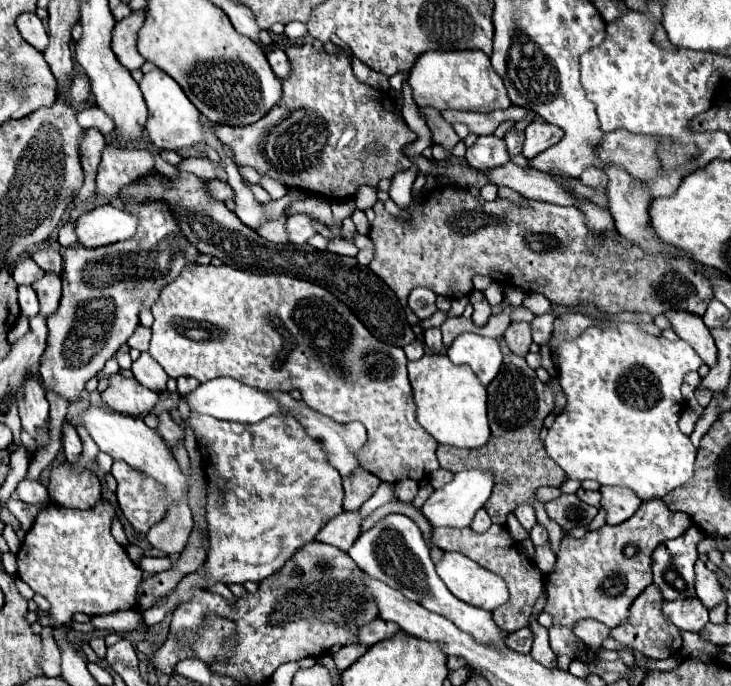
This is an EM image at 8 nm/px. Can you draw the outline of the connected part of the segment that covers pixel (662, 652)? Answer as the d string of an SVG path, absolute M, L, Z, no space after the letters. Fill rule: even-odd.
M650 584L634 600L628 622L624 622L612 630L612 638L630 646L632 650L638 648L638 652L642 652L644 656L654 658L654 660L664 660L664 658L674 656L682 646L682 632L678 628L674 628L674 624L668 624L668 620L664 620L664 614L660 614L660 604L664 604L664 598L660 596L660 588L656 588L656 584Z

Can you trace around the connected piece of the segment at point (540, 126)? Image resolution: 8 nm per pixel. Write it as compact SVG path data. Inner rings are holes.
M530 122L524 132L526 132L526 140L524 140L522 156L530 160L540 152L544 152L546 148L558 144L564 136L564 132L558 126L548 122Z

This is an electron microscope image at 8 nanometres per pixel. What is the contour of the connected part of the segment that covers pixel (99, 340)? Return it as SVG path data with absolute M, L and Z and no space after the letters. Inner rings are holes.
M124 200L126 210L130 212L148 212L146 222L140 222L140 228L134 238L116 242L110 246L100 248L84 248L84 246L70 246L62 250L62 300L58 310L48 316L48 348L42 356L42 386L46 390L58 392L70 402L80 398L80 392L84 390L84 384L96 376L106 360L116 354L116 350L128 342L128 338L134 334L138 326L138 314L142 308L150 308L154 300L158 298L160 290L174 280L182 268L184 268L184 248L188 248L188 240L180 234L180 228L162 202L148 202L148 204L136 204L132 200ZM158 214L164 214L162 222L158 224Z

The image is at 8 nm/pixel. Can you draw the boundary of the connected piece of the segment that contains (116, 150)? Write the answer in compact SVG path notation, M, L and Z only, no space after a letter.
M110 144L102 152L102 162L96 178L96 186L100 188L96 198L108 198L124 184L136 182L138 178L150 174L154 168L154 158L148 150L140 148L120 148Z

